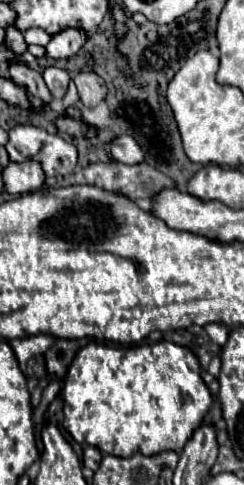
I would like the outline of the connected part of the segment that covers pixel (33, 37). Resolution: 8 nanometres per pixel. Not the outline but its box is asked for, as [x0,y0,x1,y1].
[25,27,51,45]

